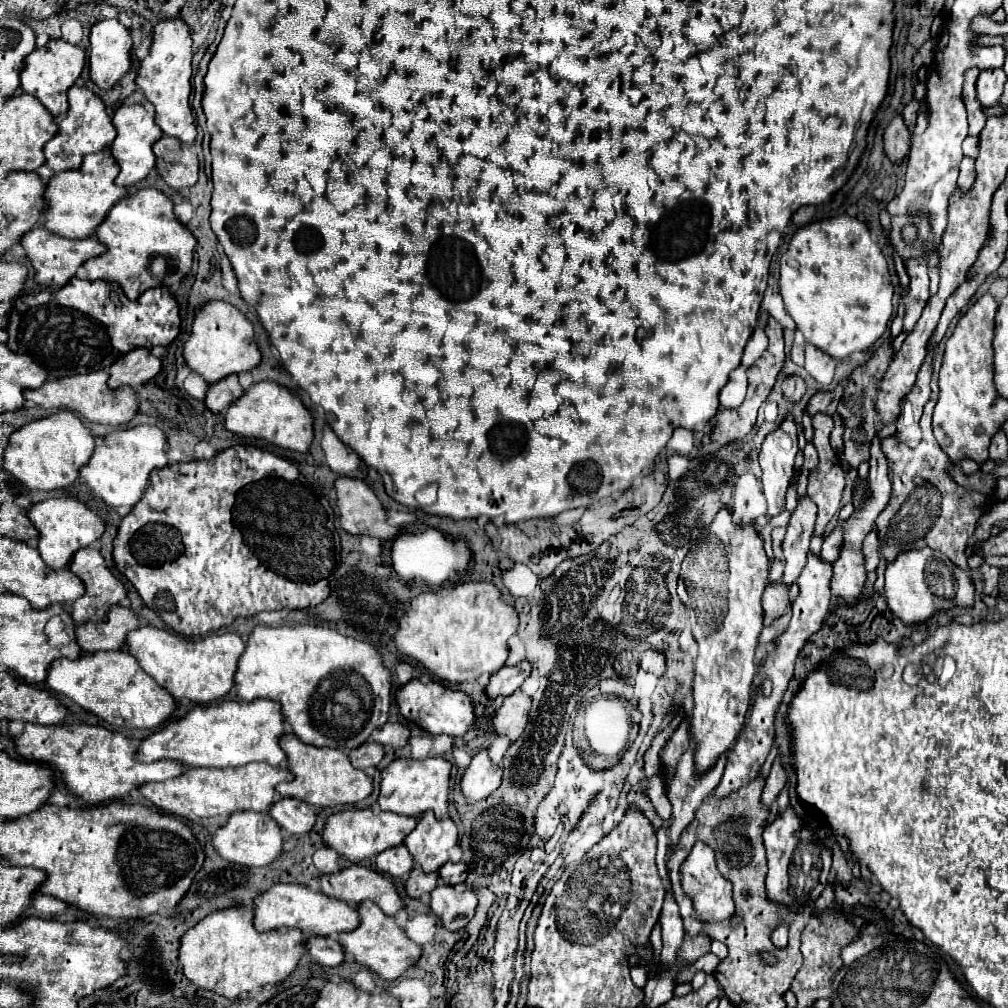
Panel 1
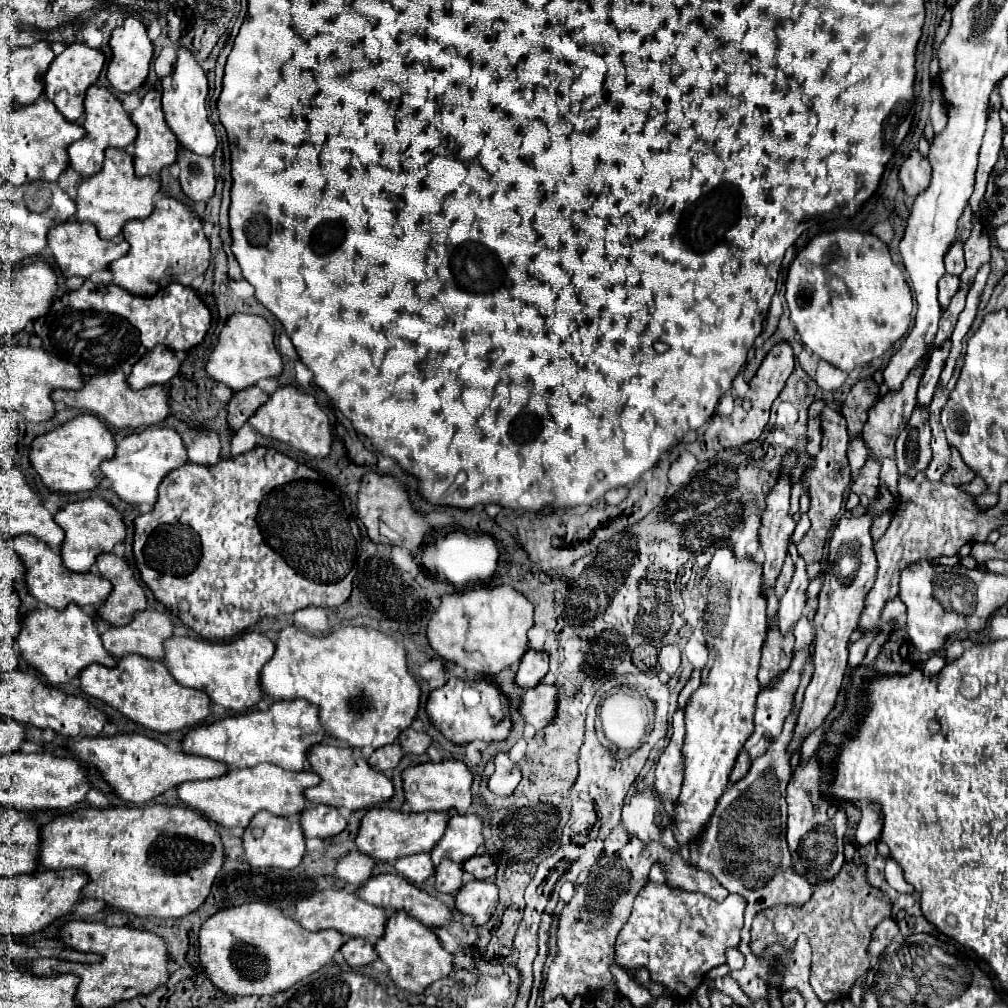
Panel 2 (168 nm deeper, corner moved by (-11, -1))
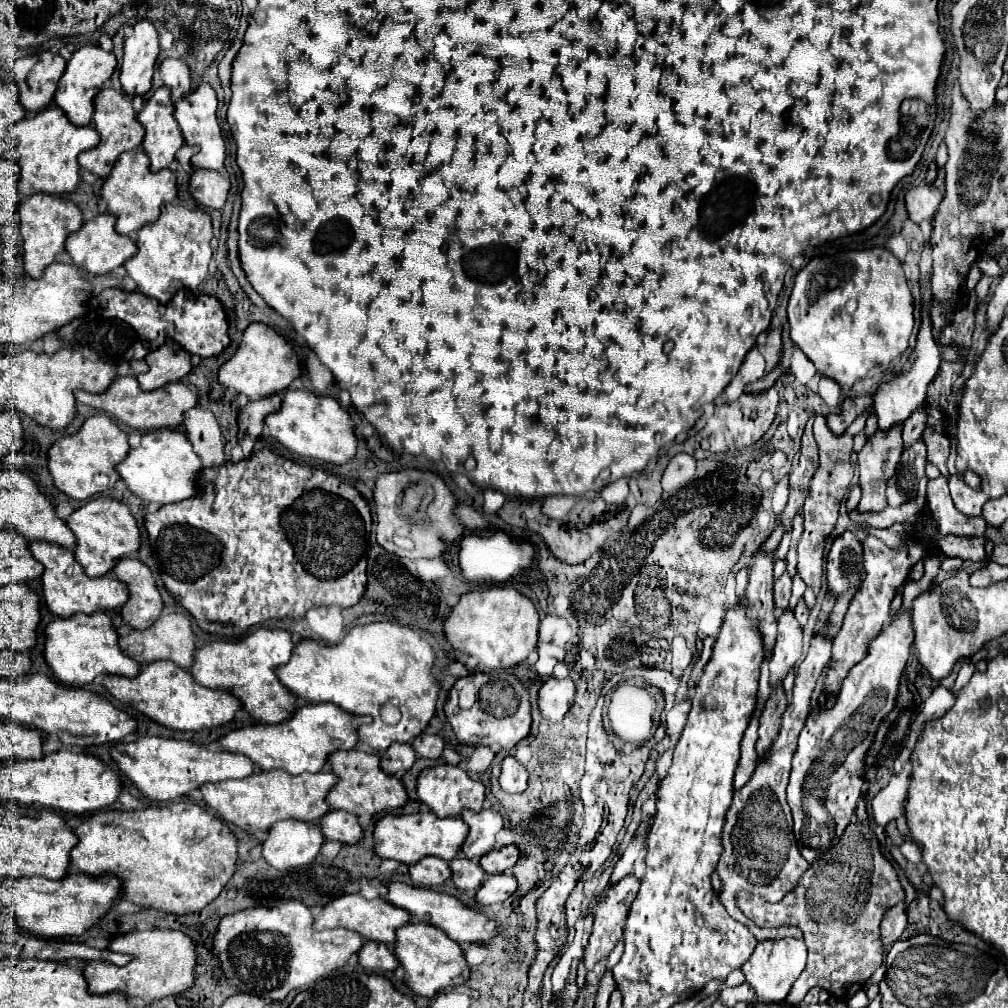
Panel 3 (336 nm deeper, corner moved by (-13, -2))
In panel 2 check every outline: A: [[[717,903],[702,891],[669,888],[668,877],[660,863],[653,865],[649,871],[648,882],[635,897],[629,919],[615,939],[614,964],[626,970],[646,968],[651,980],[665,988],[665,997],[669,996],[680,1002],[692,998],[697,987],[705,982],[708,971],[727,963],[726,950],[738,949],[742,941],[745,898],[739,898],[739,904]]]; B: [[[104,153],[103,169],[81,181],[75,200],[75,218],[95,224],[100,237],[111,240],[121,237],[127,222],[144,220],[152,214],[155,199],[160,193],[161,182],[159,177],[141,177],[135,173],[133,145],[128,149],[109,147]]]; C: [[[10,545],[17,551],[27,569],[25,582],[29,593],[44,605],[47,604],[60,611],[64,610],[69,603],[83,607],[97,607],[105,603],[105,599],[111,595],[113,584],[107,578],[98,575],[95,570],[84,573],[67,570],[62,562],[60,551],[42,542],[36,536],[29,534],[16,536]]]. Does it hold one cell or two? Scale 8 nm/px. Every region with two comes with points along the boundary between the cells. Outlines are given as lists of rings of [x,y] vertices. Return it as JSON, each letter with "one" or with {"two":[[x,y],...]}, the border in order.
{"A":"one","B":"one","C":"one"}

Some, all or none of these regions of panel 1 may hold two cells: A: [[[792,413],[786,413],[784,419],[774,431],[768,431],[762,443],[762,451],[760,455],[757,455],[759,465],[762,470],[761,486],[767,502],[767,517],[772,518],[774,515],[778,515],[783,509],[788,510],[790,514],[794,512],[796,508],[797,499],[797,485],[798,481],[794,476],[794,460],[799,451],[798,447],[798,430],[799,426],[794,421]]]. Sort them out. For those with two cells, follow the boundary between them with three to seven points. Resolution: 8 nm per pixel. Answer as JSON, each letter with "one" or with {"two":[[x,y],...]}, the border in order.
{"A":{"two":[[794,478],[790,481],[785,491],[783,498],[785,508]]}}

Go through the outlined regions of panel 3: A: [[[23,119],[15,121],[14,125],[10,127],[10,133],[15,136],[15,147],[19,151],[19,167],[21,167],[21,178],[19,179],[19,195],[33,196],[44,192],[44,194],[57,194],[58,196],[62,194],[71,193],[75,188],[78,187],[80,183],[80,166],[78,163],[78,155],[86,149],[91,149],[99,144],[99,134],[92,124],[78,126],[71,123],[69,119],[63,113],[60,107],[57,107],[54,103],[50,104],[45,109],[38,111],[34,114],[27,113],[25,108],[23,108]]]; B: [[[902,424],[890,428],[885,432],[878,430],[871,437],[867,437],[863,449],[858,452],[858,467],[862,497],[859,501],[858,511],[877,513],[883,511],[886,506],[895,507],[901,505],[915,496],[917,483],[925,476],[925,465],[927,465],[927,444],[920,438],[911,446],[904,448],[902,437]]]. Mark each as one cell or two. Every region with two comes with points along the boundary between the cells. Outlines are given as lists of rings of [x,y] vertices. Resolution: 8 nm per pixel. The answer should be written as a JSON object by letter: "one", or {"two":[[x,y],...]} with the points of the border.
{"A":"one","B":{"two":[[904,448],[885,488],[885,499],[888,505]]}}

